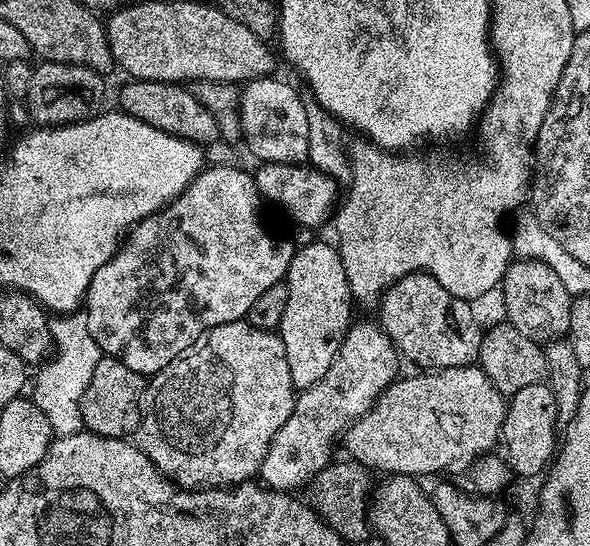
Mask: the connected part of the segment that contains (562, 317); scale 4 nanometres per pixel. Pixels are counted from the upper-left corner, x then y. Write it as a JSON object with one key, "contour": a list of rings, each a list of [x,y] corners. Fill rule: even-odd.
{"contour":[[[526,258],[516,259],[507,267],[507,273],[503,275],[501,293],[503,292],[503,308],[507,311],[506,323],[512,324],[525,338],[537,342],[541,346],[546,346],[551,340],[558,340],[566,337],[570,333],[569,310],[573,299],[570,292],[565,290],[561,278],[553,274],[553,270],[542,260],[528,260]]]}

